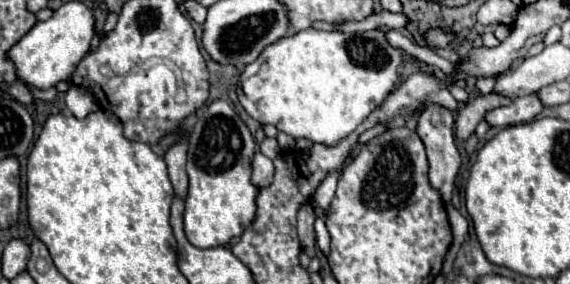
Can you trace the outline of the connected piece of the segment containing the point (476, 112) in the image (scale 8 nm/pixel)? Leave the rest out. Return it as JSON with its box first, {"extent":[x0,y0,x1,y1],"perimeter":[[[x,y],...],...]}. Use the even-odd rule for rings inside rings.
{"extent":[456,92,512,140],"perimeter":[[[494,92],[466,102],[464,108],[458,110],[458,116],[456,116],[456,136],[460,140],[466,140],[474,132],[478,122],[482,122],[488,110],[498,106],[508,106],[510,102],[512,102],[510,98],[502,98],[502,94],[494,94]]]}

